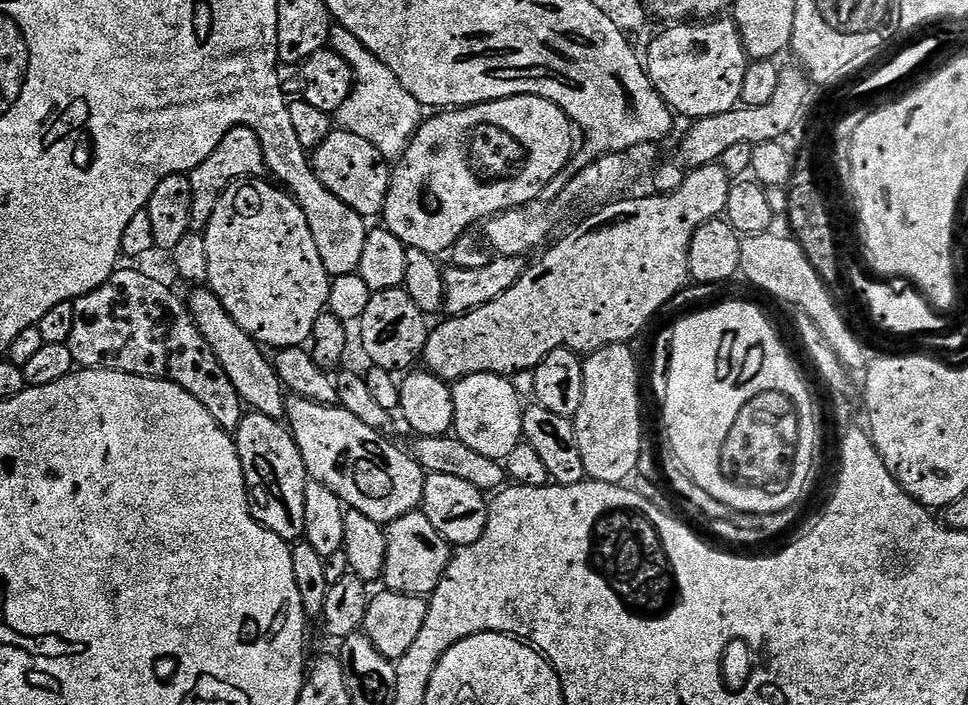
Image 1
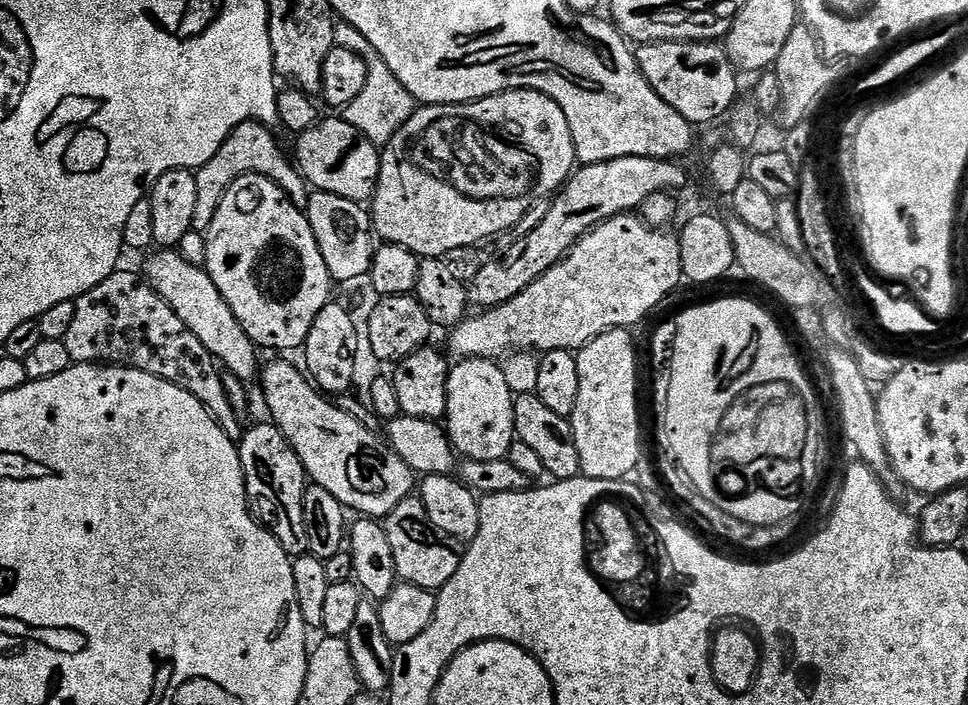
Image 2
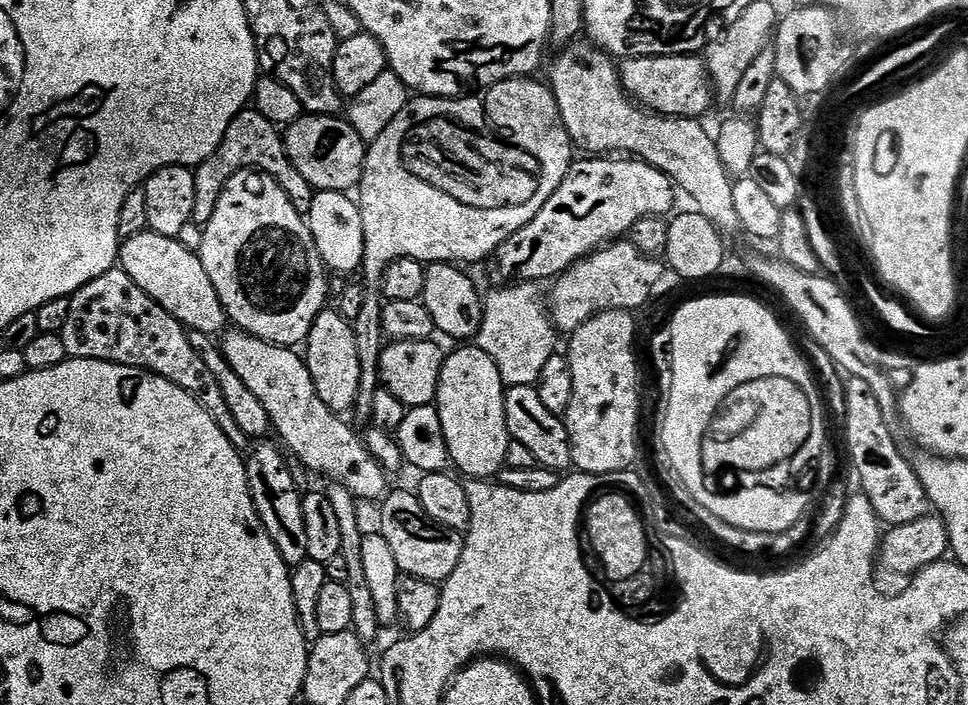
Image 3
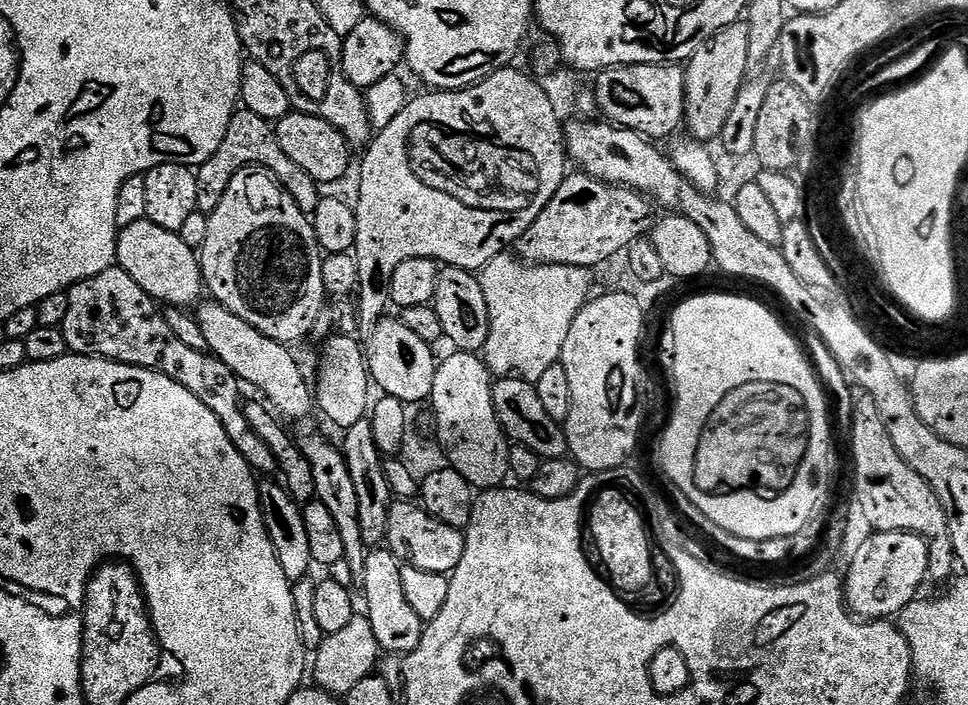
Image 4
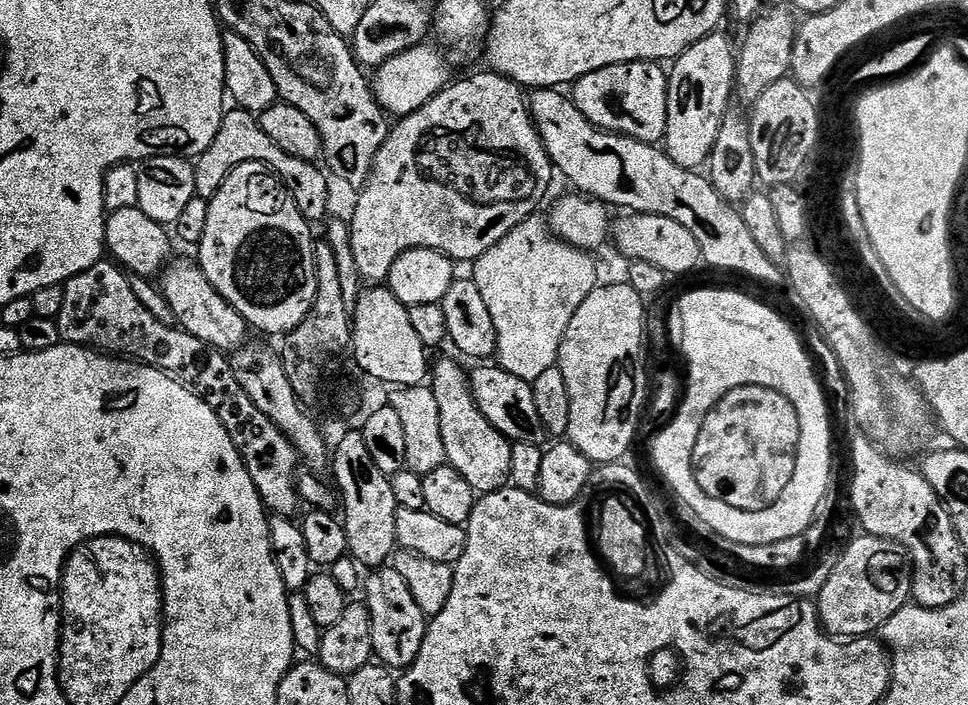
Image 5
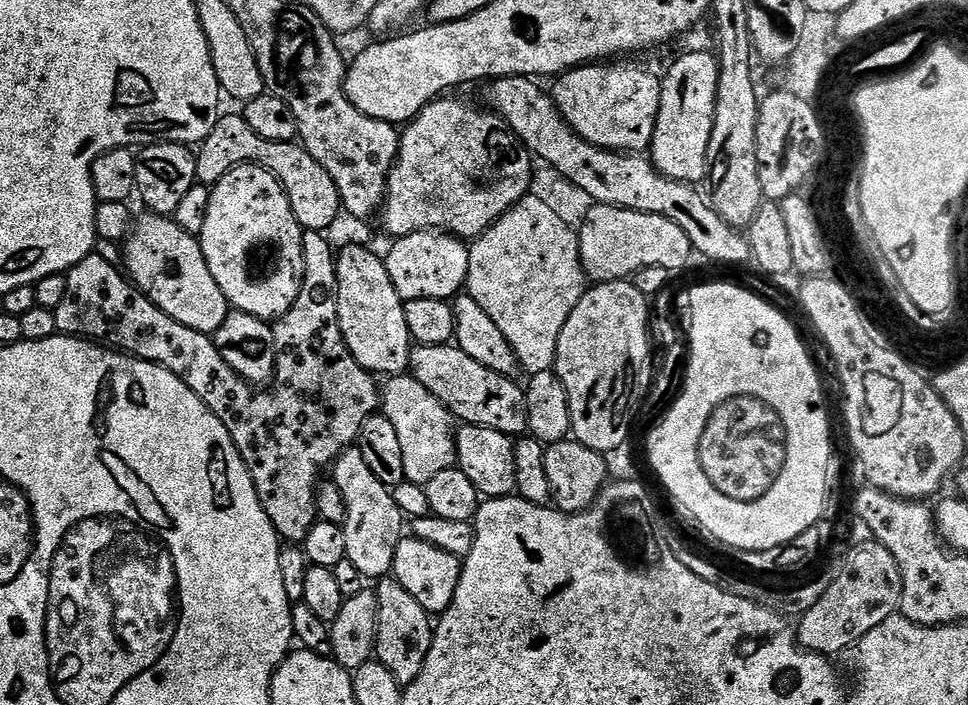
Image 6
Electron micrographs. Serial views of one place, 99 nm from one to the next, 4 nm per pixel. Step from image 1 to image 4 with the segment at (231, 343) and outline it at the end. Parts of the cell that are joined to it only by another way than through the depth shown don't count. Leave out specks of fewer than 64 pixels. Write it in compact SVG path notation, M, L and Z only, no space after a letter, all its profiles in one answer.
M147 218L119 229L116 264L126 274L130 274L130 278L134 278L134 282L138 282L146 294L164 306L187 309L187 304L195 305L201 299L200 292L205 291L197 249L186 246L180 233L162 230L162 226Z

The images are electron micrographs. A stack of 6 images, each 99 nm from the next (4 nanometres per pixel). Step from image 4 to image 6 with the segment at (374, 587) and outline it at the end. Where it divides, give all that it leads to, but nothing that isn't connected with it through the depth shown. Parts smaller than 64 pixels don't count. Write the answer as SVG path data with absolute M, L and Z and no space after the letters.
M384 578L375 585L376 594L376 647L375 659L379 660L402 686L410 685L418 674L422 674L422 666L426 662L426 654L430 654L432 645L433 621L422 606L418 606L406 589L394 578Z

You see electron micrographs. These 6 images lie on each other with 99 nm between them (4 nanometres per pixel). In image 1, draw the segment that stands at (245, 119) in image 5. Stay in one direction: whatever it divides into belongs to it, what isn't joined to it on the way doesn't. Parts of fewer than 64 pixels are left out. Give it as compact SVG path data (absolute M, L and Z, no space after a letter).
M235 128L214 146L214 154L206 158L188 176L188 181L194 194L194 202L190 206L190 229L193 232L203 233L207 228L210 218L216 209L216 202L220 195L228 189L235 180L247 180L249 178L260 178L268 172L268 163L262 150L262 142L258 134L249 128Z

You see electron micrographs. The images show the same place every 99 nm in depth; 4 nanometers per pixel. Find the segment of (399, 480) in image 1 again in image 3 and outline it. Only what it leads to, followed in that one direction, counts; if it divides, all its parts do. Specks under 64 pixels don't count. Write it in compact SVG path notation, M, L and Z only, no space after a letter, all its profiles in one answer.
M239 330L225 331L222 339L224 339L224 342L222 340L222 351L226 362L233 367L235 374L242 378L247 389L258 398L259 402L262 402L262 406L268 411L269 422L275 435L280 435L288 443L289 449L287 448L287 451L297 461L300 461L309 473L325 472L329 476L327 478L329 481L338 483L346 490L350 490L360 502L376 499L379 501L389 491L389 473L385 472L382 465L368 452L361 433L356 433L355 430L357 431L357 429L351 423L348 425L344 421L346 419L343 415L332 412L327 408L326 403L319 398L315 392L310 370L305 364L305 357L299 351L292 348L282 348L279 344L271 344L258 339L256 336L251 336L248 332Z

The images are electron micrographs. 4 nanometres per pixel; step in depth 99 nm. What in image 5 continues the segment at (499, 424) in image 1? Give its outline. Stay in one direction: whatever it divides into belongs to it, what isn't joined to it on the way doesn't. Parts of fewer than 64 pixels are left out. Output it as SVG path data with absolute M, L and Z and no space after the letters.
M440 360L437 364L435 361L430 376L430 387L437 399L438 413L441 415L442 443L447 463L454 470L458 470L458 474L462 474L466 482L470 482L477 494L509 487L512 444L501 432L494 430L494 426L486 422L486 414L478 410L472 396L472 385L465 379L466 368L464 372L463 366L452 360Z

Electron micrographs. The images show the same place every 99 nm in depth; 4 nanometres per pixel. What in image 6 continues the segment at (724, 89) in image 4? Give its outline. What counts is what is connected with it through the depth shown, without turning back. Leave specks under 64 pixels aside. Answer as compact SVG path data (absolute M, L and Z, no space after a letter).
M688 52L685 56L680 56L668 68L668 73L663 73L662 83L660 85L660 109L658 110L658 118L656 119L656 129L652 135L652 147L650 149L650 159L652 165L655 166L663 176L668 176L671 180L677 180L683 184L693 186L699 185L700 179L707 177L710 172L710 161L708 159L708 147L710 146L710 134L714 130L714 110L716 109L716 95L718 94L718 78L720 77L720 61L715 55L712 56L708 52Z

